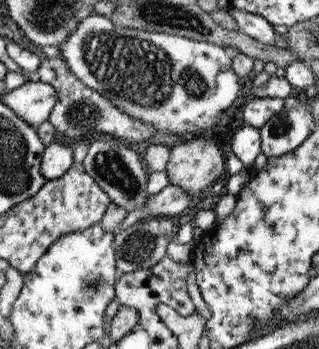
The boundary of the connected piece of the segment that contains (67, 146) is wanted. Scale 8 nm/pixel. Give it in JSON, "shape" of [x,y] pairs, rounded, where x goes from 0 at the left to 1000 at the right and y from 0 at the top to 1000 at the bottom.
{"shape":[[[179,393],[138,424],[122,493],[141,519],[188,507],[226,470],[226,407]]]}

